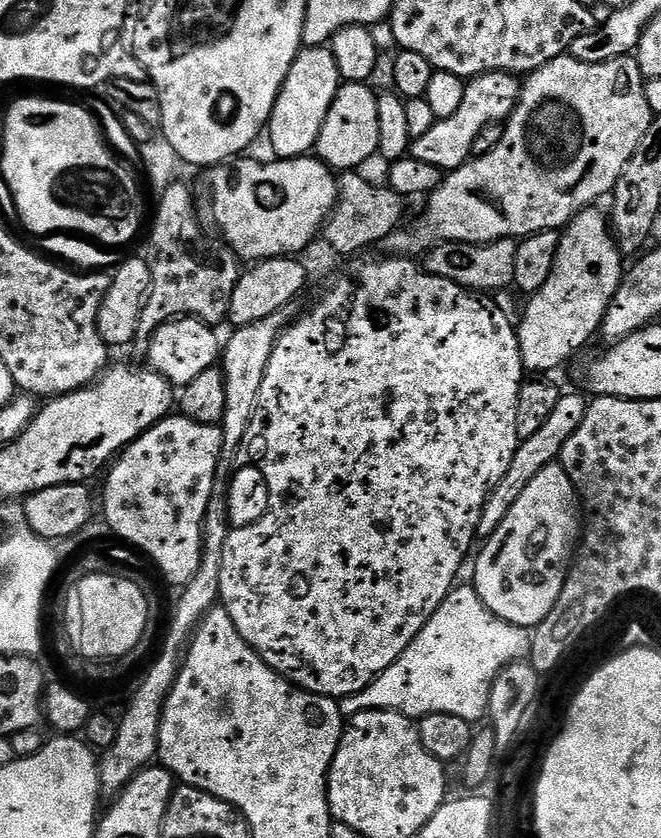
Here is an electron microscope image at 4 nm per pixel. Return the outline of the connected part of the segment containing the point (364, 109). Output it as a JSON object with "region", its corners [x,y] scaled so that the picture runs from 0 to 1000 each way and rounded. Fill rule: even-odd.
{"region":[[[551,98],[516,99],[511,112],[505,117],[505,126],[499,126],[499,136],[493,136],[493,146],[487,146],[487,160],[481,160],[477,185],[504,203],[539,203],[555,193],[561,186],[570,185],[572,174],[572,122],[570,111]]]}

